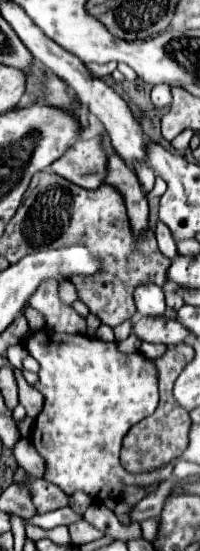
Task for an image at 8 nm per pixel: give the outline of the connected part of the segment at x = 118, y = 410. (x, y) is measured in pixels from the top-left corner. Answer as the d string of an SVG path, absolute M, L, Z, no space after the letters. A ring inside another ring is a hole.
M48 329L32 331L26 339L24 347L28 353L40 363L40 381L36 389L44 395L44 409L34 421L32 429L32 445L40 453L44 461L52 461L52 483L58 485L66 495L72 495L78 489L102 497L120 495L124 485L150 485L154 481L168 479L172 471L172 463L162 469L154 469L144 475L132 475L120 465L120 447L122 439L132 425L142 421L144 417L156 411L158 401L158 381L156 371L150 361L146 361L140 353L124 355L116 349L116 343L104 343L96 337L88 335L56 335Z

